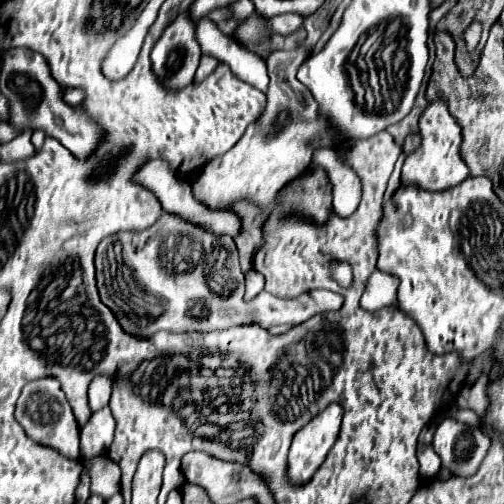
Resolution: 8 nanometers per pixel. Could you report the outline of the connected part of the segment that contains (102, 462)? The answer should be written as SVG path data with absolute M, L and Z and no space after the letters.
M97 455L93 459L87 459L87 469L91 477L93 495L109 499L121 491L121 469L107 455Z

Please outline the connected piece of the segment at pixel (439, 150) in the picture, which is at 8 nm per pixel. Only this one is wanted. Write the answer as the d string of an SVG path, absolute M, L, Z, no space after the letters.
M443 101L429 103L429 117L425 113L419 119L419 133L421 133L421 145L415 153L405 159L403 171L401 171L401 183L417 183L419 187L425 187L429 191L439 191L453 187L461 183L463 179L469 177L469 169L465 161L459 155L459 145L461 145L461 127L459 123L451 117L447 105Z

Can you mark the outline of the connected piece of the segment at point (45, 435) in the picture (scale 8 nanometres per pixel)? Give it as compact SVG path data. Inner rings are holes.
M53 377L37 379L31 381L23 387L19 399L17 399L17 409L15 409L15 419L21 423L25 433L41 443L41 445L51 445L57 451L61 451L67 457L77 459L79 457L79 443L81 443L81 429L79 423L65 399L65 393L61 391L61 385Z

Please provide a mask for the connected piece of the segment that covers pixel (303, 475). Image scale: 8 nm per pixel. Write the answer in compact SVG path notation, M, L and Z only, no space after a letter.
M331 403L305 427L301 427L301 431L297 431L289 451L289 477L293 483L309 481L323 463L329 447L333 447L337 439L341 417L343 407L339 403Z

